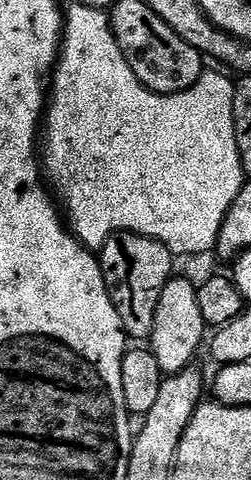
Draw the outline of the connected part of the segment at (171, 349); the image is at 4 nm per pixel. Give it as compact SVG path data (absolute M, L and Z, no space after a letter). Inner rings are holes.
M180 274L174 275L163 286L163 294L159 294L159 306L155 310L153 332L149 335L147 344L155 354L155 362L159 362L161 371L166 376L182 372L184 368L194 363L201 343L206 343L207 326L203 322L203 314L199 311L198 285L184 280Z

